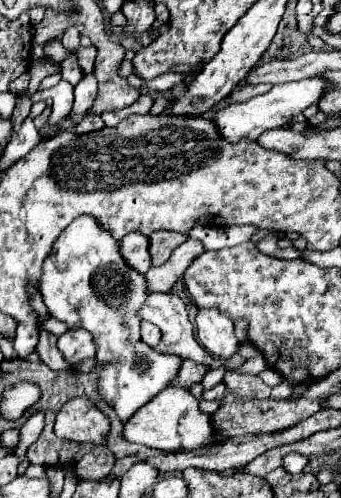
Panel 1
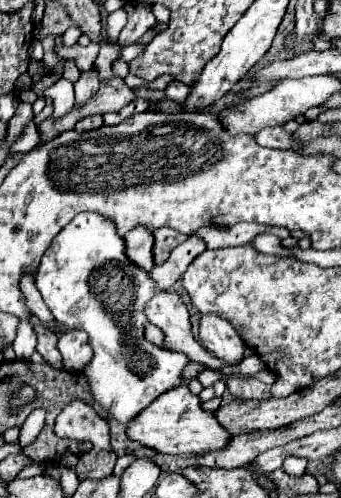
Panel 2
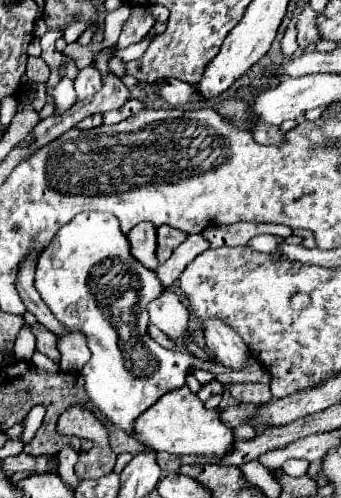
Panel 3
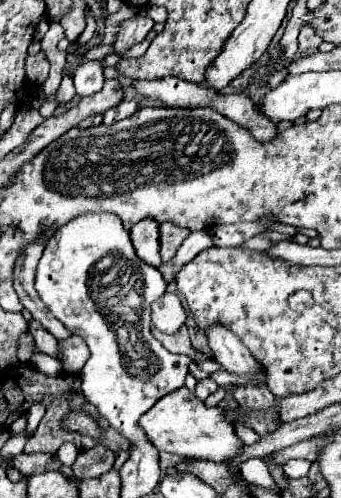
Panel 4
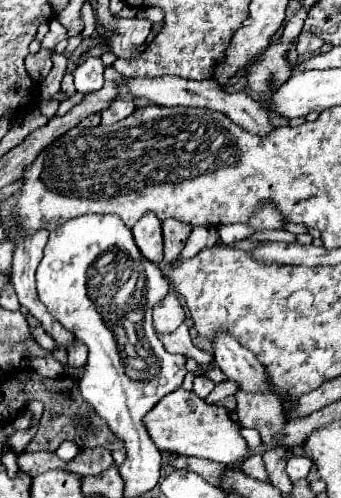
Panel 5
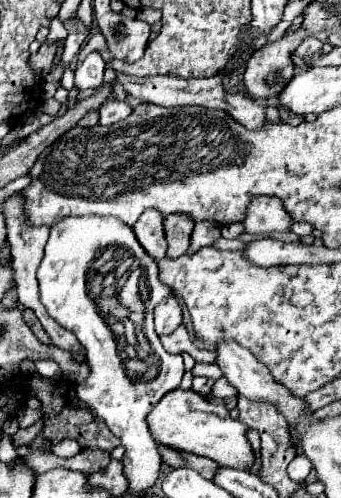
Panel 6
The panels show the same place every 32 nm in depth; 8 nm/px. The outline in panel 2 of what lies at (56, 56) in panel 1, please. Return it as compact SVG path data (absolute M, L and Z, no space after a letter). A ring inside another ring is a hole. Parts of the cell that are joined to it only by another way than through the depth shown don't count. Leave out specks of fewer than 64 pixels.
M90 42L88 46L81 46L79 44L70 46L62 46L58 48L58 56L62 60L73 59L80 71L86 71L88 68L93 68L96 57L98 56L98 50L100 50L100 44L94 44Z

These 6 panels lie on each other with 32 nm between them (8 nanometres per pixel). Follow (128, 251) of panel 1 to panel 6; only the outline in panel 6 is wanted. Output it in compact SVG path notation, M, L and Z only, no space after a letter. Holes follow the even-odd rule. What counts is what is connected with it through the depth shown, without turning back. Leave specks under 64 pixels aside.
M150 208L140 216L140 220L134 224L134 234L138 242L144 246L144 250L154 258L160 260L166 256L166 240L164 240L164 216L156 212L156 208Z

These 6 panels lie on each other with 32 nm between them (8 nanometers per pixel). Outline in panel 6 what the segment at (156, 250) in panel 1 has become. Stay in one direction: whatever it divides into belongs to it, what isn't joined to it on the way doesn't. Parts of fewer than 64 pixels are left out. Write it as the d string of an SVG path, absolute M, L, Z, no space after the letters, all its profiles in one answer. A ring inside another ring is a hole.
M166 216L164 220L166 240L168 240L168 256L176 258L188 250L188 240L192 234L192 220L184 220L184 216Z

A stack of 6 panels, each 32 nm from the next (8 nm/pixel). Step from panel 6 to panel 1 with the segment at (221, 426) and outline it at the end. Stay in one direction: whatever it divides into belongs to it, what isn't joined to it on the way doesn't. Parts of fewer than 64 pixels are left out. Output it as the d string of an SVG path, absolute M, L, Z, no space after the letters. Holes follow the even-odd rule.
M166 388L156 398L152 398L144 408L136 412L124 424L124 436L130 442L144 444L150 448L160 448L164 452L194 452L206 446L216 446L224 436L214 436L216 428L212 428L212 416L198 408L198 400L190 394L188 388Z

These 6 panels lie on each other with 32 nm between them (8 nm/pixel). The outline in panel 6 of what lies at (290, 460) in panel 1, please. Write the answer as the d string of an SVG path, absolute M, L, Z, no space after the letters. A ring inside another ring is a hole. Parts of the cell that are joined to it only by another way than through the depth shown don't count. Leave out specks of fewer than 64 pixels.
M298 454L290 464L288 464L288 476L294 480L294 482L304 482L306 476L310 474L312 470L312 464L308 458L304 458L302 454Z

